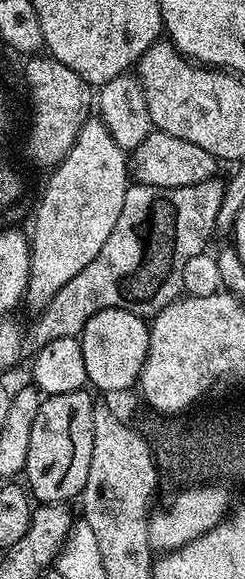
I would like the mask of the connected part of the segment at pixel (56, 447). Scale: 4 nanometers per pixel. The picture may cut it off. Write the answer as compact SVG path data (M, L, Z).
M86 388L78 389L77 391L65 391L64 393L53 393L43 397L41 407L37 411L37 419L33 419L33 431L29 431L29 451L27 452L27 458L23 464L22 476L27 477L25 480L26 488L29 490L30 496L34 498L36 502L44 505L62 505L64 503L71 503L71 500L78 498L83 492L85 487L85 479L89 475L89 459L93 459L93 413L96 402L91 399Z

